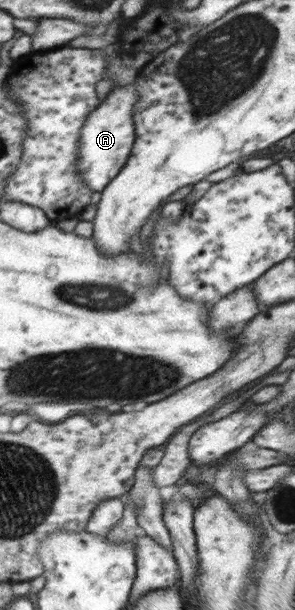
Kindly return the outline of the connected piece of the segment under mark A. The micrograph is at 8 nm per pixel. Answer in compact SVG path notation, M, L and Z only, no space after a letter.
M135 82L127 89L114 89L89 116L79 140L78 171L92 190L101 191L118 175L130 158L131 149L136 138L133 121L134 107L139 101Z

